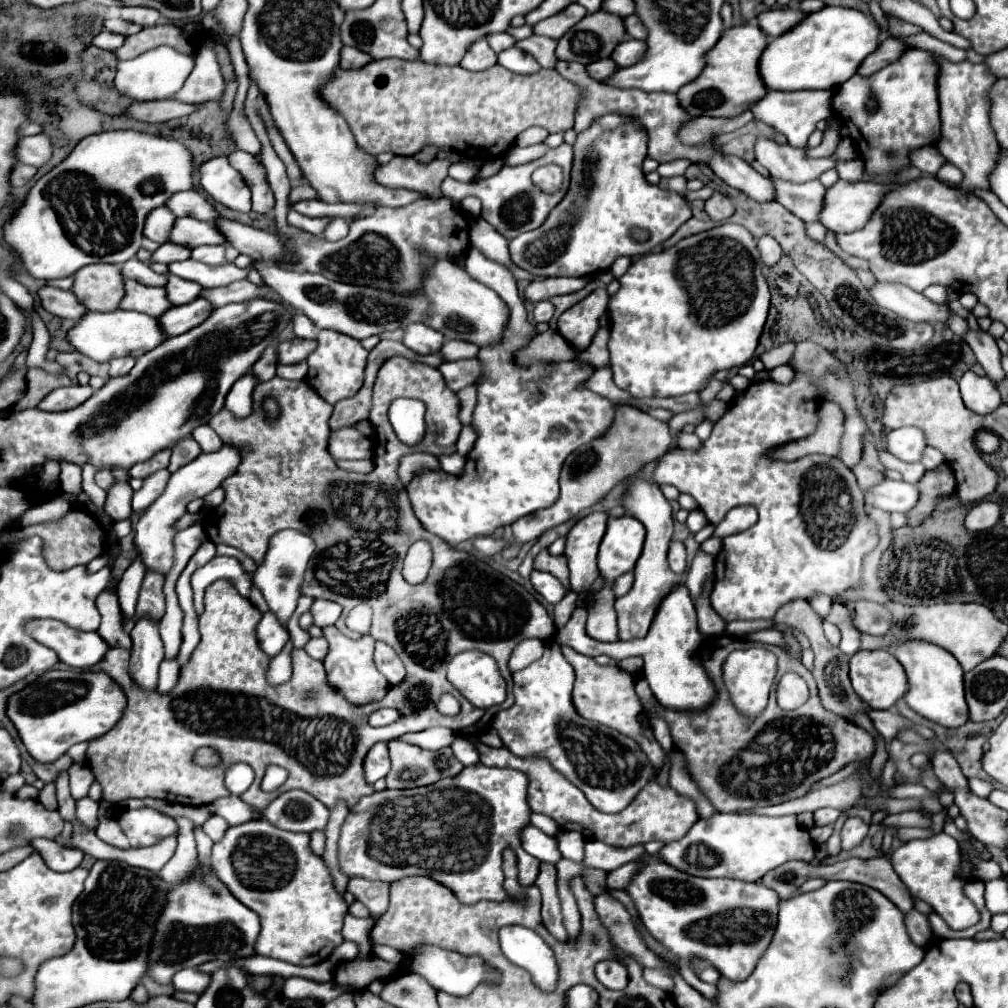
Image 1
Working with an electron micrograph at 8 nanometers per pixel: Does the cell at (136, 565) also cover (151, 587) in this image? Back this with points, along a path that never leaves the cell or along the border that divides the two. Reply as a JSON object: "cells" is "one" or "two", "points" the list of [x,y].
{"cells":"two","points":[[123,615],[128,618],[135,615],[139,589],[141,589],[141,583],[143,583],[145,573],[148,571]]}

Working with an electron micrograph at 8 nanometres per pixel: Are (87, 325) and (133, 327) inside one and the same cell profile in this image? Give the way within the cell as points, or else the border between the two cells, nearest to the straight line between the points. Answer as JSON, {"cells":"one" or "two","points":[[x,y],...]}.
{"cells":"one","points":[[110,326]]}

